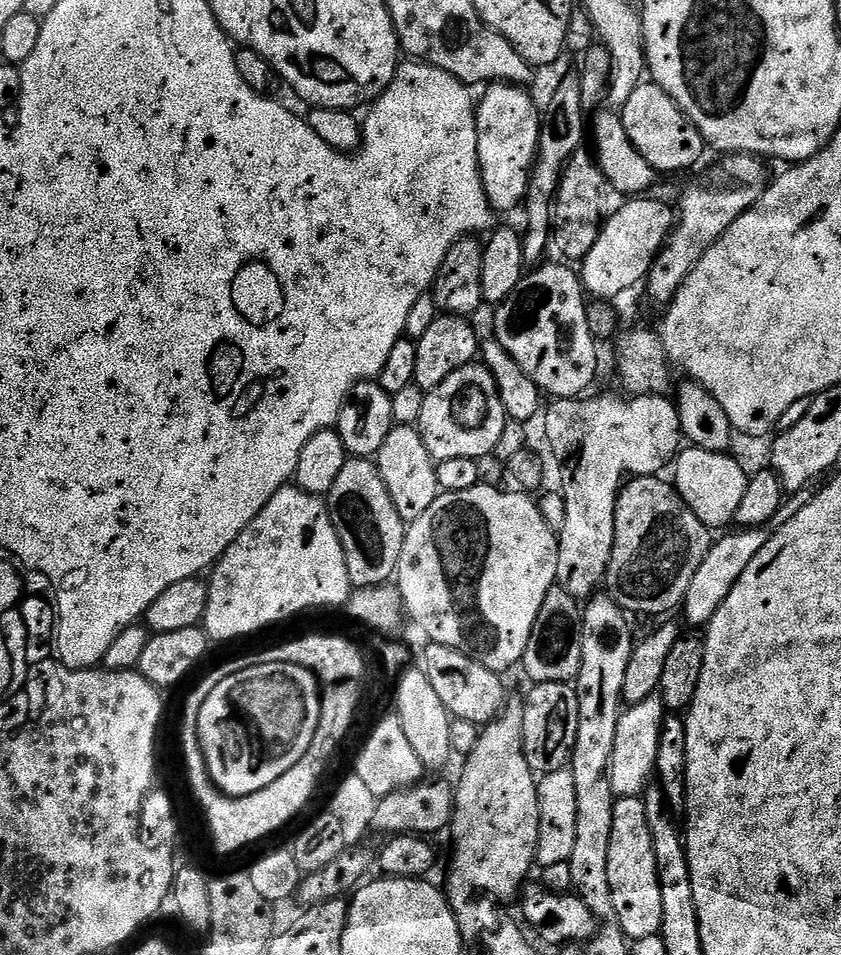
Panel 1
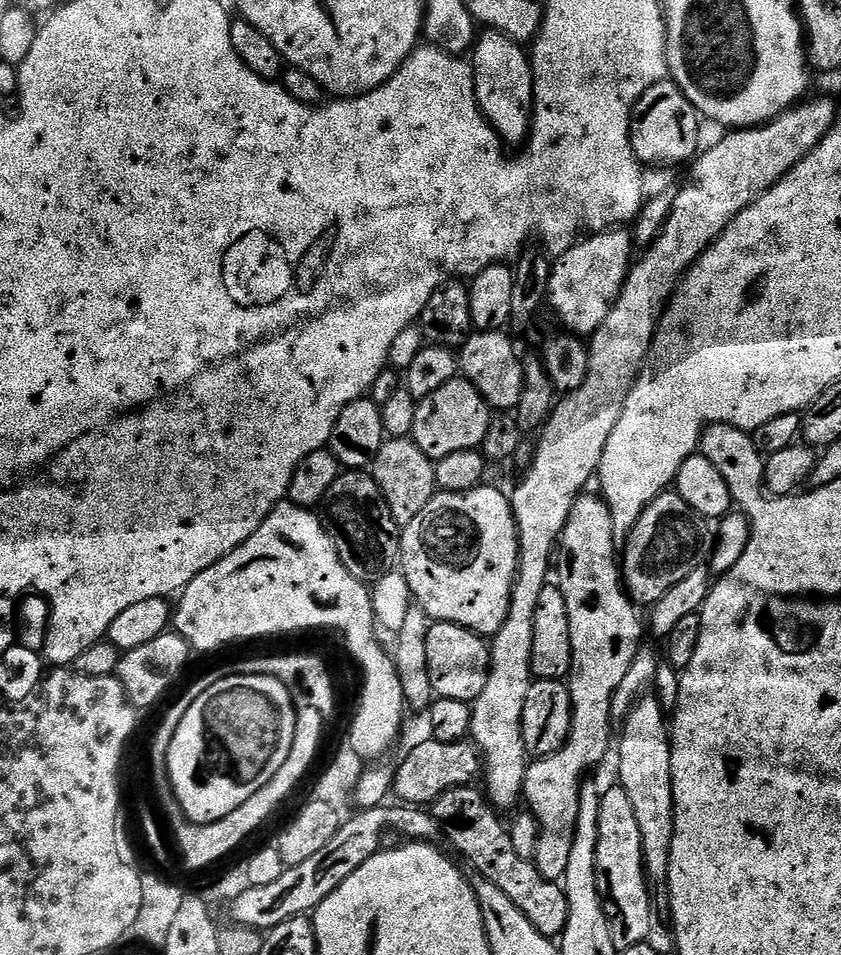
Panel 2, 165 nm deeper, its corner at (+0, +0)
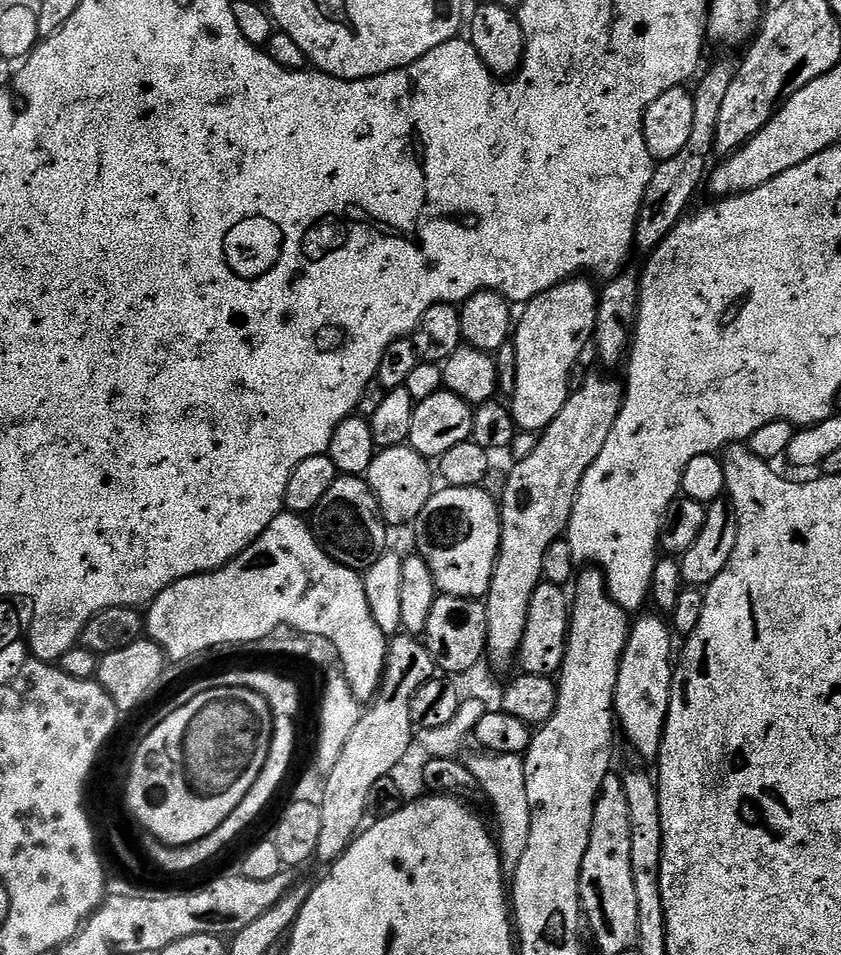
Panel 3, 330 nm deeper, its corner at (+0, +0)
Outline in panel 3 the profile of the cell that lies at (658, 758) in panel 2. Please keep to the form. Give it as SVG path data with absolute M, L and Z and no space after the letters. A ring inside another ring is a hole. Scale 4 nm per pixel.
M640 614L631 621L628 641L620 659L614 716L628 744L644 760L655 761L660 755L664 727L668 721L670 690L674 671L674 633L663 615Z

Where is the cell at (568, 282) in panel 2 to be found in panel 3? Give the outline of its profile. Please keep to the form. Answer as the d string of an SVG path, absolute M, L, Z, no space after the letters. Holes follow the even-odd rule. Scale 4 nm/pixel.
M573 278L538 294L527 304L523 305L521 314L514 324L514 343L518 350L518 378L514 390L510 393L510 407L512 417L517 429L521 433L536 432L543 433L545 428L554 422L558 410L569 398L568 379L571 376L572 367L581 363L580 355L584 347L593 343L596 334L596 315L598 314L597 285L592 285L588 278Z

